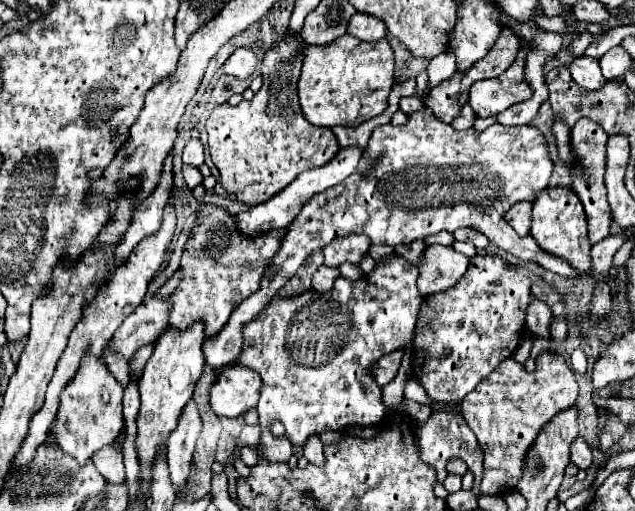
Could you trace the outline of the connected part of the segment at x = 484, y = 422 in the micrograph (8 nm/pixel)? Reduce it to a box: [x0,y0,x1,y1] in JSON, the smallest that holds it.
[462,350,576,494]

